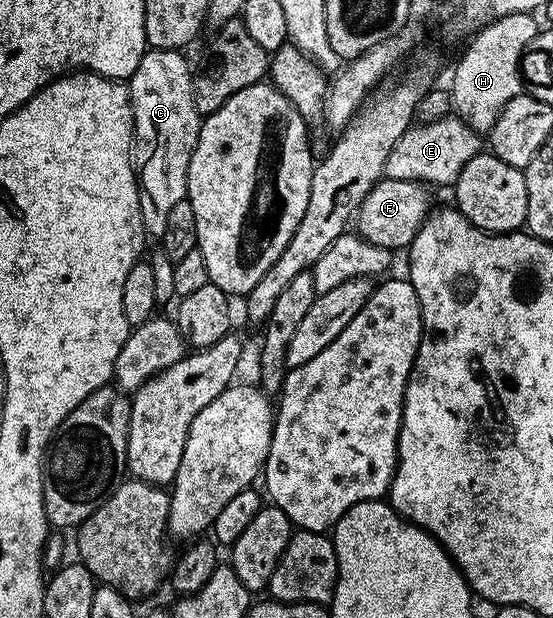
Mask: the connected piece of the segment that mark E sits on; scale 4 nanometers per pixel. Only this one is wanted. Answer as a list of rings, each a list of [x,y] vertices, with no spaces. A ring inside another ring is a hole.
[[[458,115],[438,117],[435,121],[412,124],[411,128],[397,139],[389,159],[385,159],[384,177],[405,179],[431,185],[454,186],[461,175],[461,167],[478,153],[484,152],[485,141],[479,132],[464,123]],[[428,181],[428,182],[427,182]],[[431,184],[431,185],[430,185]]]

